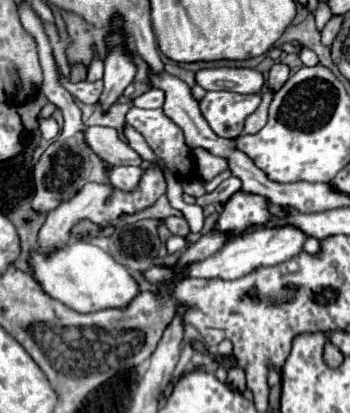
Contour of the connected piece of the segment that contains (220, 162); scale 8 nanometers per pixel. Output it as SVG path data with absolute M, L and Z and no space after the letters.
M203 148L193 150L193 154L195 154L197 168L199 168L199 176L197 176L197 180L199 180L201 184L207 184L207 182L213 180L219 172L227 170L227 160L225 160L225 158L213 156L213 154L209 154L209 152L203 150Z

